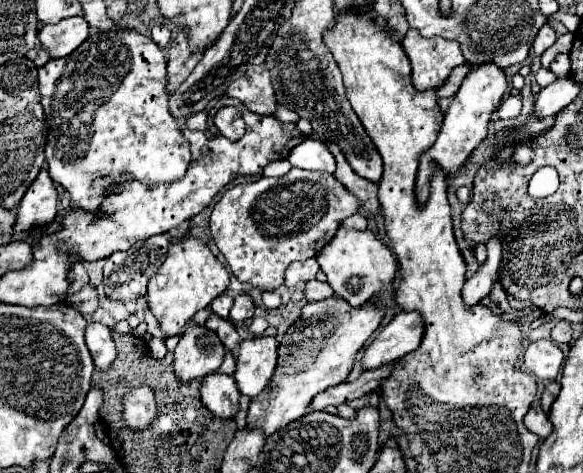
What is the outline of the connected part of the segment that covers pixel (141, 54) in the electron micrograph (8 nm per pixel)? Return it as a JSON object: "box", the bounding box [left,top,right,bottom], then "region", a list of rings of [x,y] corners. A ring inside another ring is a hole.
{"box":[39,29,191,211],"region":[[[123,29],[99,33],[95,39],[87,39],[71,55],[73,59],[51,59],[39,69],[41,105],[49,125],[45,161],[51,179],[65,187],[71,199],[87,211],[97,211],[113,181],[127,173],[145,185],[181,179],[191,155],[189,141],[167,107],[167,59],[163,49],[159,49],[149,37]]]}

